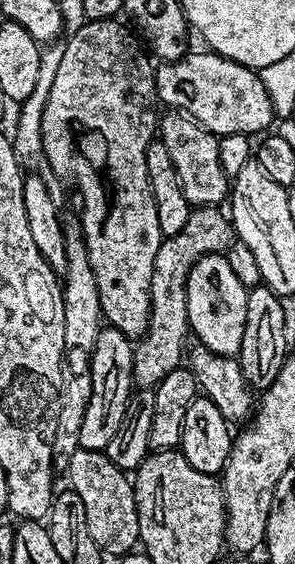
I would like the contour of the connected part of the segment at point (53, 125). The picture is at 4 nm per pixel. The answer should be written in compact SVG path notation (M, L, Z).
M115 18L112 20L87 20L86 24L84 24L80 30L76 30L75 33L67 35L65 37L66 44L63 43L61 45L63 57L60 61L60 66L57 67L56 78L53 79L52 90L49 91L48 102L47 105L44 106L44 114L43 114L43 148L44 154L47 156L47 161L51 163L51 168L55 172L56 176L63 182L69 182L71 180L72 183L78 187L78 196L82 199L82 216L80 215L80 223L82 226L82 237L84 238L84 242L86 243L86 249L88 250L88 262L92 266L92 274L96 274L96 290L100 294L100 310L102 311L102 319L105 321L107 325L111 328L115 328L116 330L120 330L123 332L125 336L131 338L141 338L142 335L146 333L148 330L148 318L150 317L150 283L152 282L152 262L156 262L156 250L160 250L160 246L163 242L163 234L160 230L160 218L156 214L156 202L154 201L154 195L152 194L152 190L150 189L150 179L148 178L148 166L146 165L146 151L148 150L148 146L150 145L151 140L155 139L156 129L160 123L159 113L154 113L154 104L156 105L156 89L154 87L154 77L156 75L155 65L152 63L151 57L148 55L147 49L145 47L142 48L138 45L140 43L139 37L129 32L128 29L125 28L124 25L121 24L121 19Z

